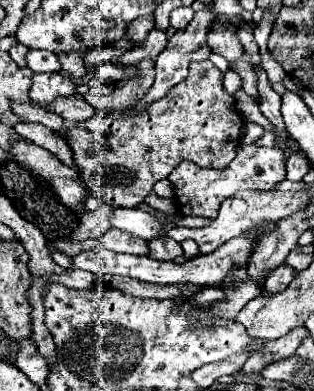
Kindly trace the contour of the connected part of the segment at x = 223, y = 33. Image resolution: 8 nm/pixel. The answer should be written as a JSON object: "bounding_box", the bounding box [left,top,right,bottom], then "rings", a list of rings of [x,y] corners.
{"bounding_box":[207,20,243,62],"rings":[[[219,20],[215,22],[215,26],[211,28],[211,34],[207,36],[209,38],[209,46],[215,54],[221,54],[227,62],[235,62],[243,56],[243,46],[235,34],[237,30],[227,24],[227,26],[221,26]]]}

